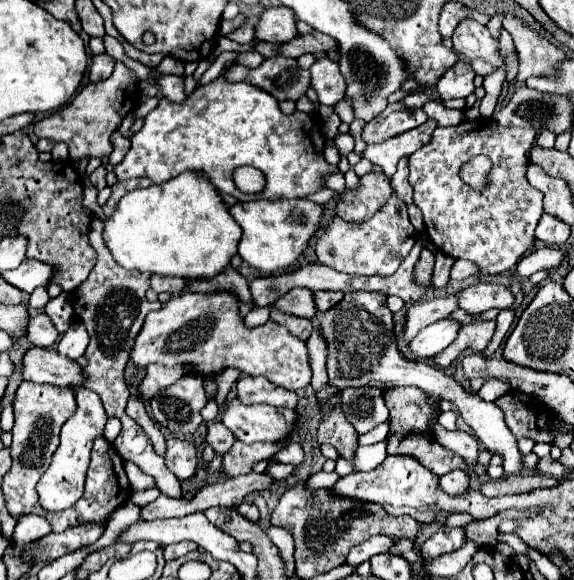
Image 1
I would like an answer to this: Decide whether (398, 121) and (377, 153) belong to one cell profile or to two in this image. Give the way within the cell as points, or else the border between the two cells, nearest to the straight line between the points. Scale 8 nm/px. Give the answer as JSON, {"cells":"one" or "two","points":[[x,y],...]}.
{"cells":"two","points":[[367,145],[380,144],[395,136],[403,135],[403,132],[418,128],[428,119]]}

